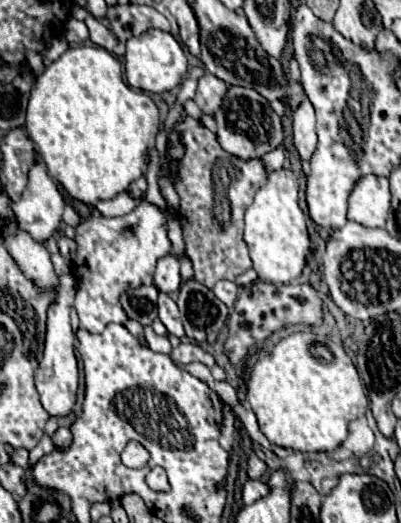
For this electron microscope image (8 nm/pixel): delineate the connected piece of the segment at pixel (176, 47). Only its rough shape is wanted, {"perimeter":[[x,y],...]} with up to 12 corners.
{"perimeter":[[160,29],[126,41],[126,79],[148,93],[186,75],[180,43]]}

